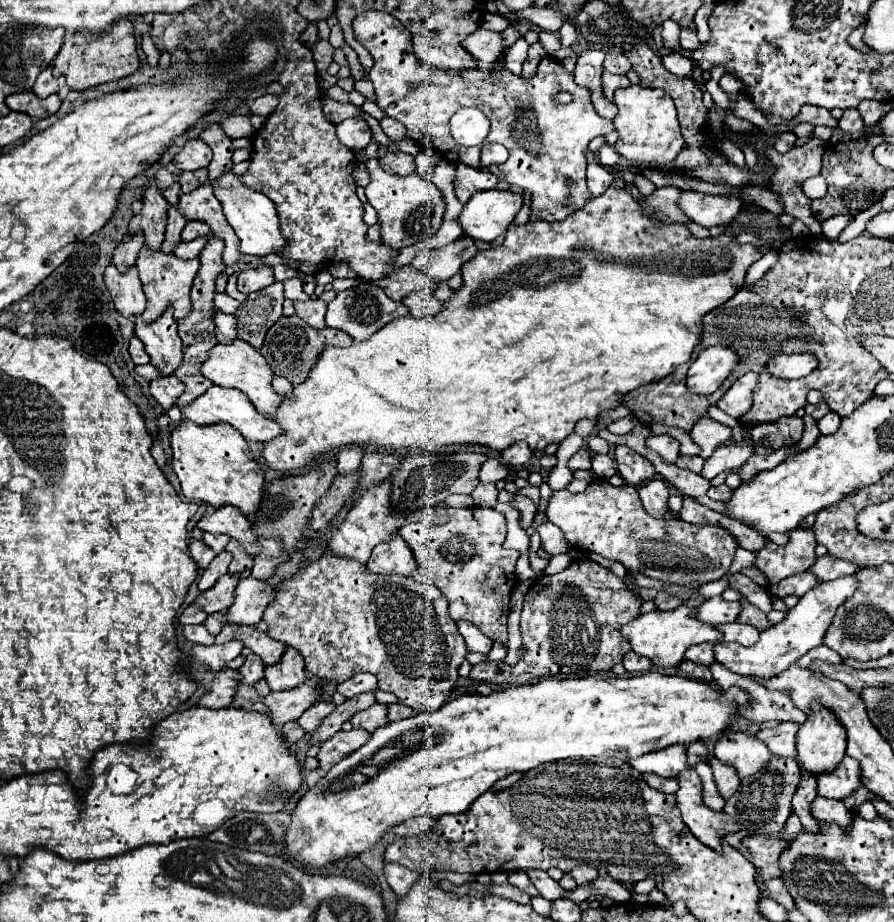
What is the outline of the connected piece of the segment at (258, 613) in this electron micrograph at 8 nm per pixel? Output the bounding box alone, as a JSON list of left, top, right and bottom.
[227,579,273,625]

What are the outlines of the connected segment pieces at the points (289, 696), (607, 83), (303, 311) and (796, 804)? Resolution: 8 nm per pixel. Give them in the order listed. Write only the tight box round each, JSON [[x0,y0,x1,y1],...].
[[265,677,317,727],[601,69,629,101],[295,299,327,329],[791,775,819,833]]

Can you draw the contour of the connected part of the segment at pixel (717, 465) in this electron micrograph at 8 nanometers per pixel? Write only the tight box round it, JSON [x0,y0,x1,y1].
[701,405,755,479]

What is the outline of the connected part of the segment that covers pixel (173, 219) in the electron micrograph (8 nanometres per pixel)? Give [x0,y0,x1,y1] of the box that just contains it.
[161,207,187,251]

